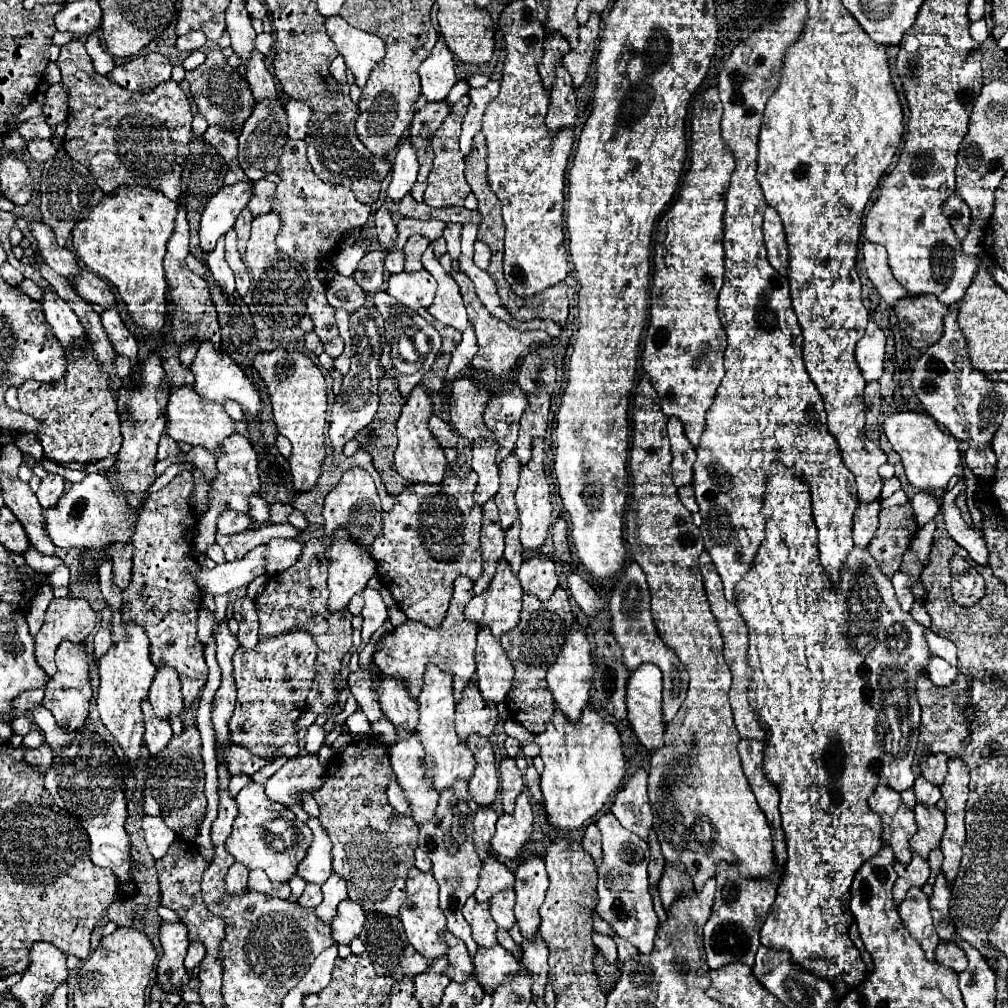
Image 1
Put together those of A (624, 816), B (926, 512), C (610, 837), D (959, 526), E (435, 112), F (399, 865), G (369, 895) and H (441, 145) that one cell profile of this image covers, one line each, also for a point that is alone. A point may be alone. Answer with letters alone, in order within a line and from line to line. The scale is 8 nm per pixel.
A
B
C
D
E
F G
H

